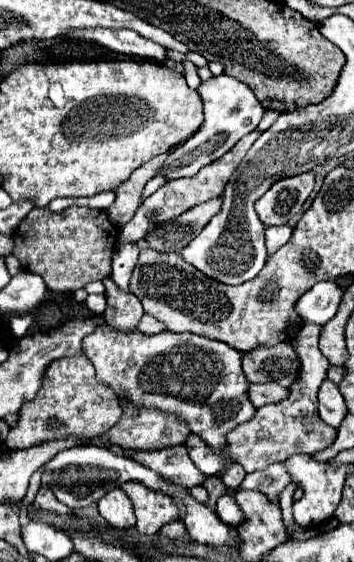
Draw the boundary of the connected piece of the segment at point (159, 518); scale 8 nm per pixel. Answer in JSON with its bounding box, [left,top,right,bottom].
[121,481,179,535]

